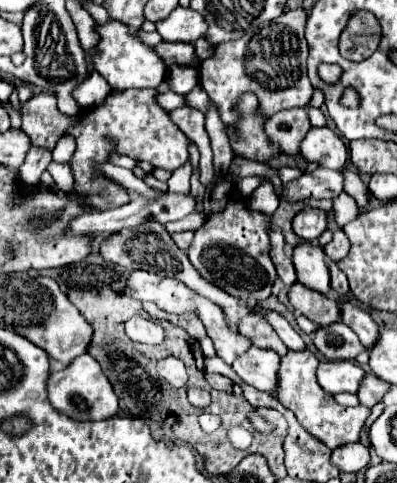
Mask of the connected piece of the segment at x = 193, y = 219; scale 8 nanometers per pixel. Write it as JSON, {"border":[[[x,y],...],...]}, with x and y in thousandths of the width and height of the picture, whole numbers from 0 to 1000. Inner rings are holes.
{"border":[[[484,441],[474,447],[448,455],[448,460],[423,460],[418,464],[418,476],[433,484],[433,480],[463,480],[463,478],[494,478],[519,458],[514,441]]]}

